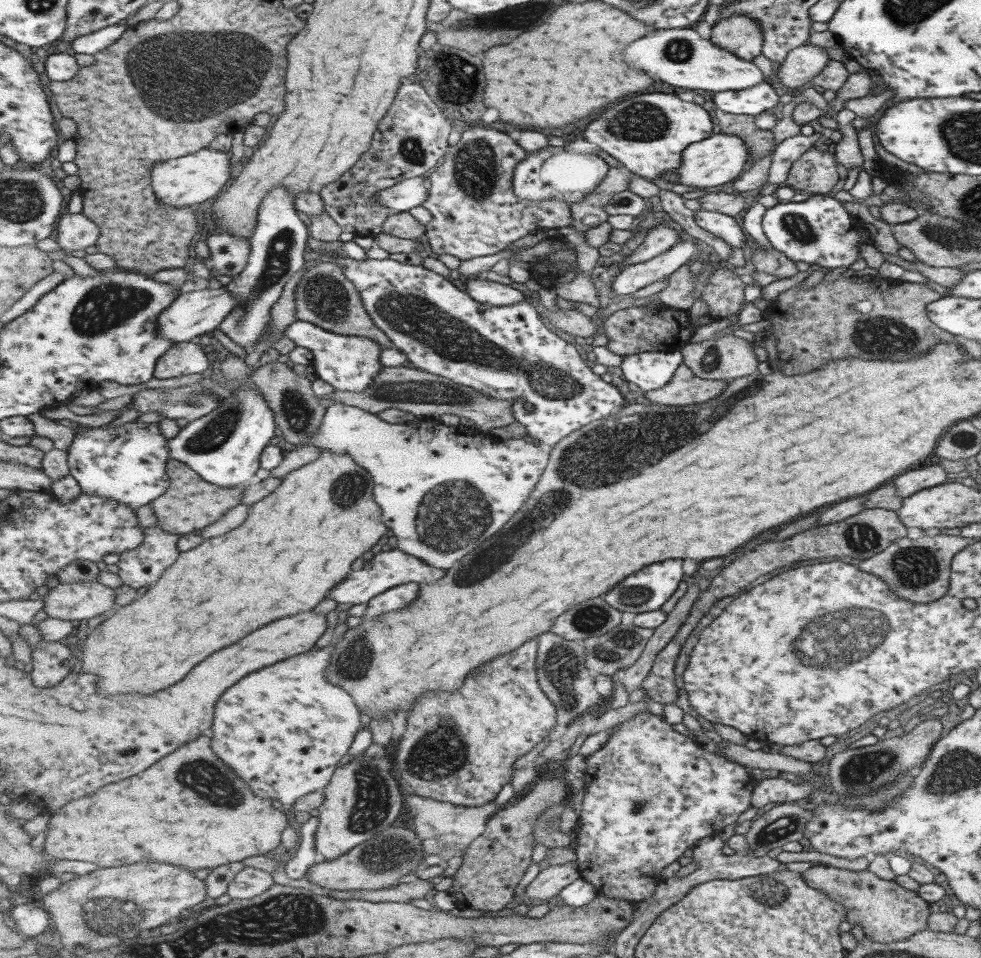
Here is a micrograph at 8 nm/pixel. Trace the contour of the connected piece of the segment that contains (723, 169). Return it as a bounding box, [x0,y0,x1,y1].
[677,133,747,188]

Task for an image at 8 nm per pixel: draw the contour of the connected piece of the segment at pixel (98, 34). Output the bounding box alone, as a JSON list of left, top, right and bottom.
[70,24,129,55]

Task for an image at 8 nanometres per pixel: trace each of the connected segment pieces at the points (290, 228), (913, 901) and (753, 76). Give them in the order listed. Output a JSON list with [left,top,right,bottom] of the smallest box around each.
[[219,186,312,352],[800,865,929,942],[627,29,763,92]]

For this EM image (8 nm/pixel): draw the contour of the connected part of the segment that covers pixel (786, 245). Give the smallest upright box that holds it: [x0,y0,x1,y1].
[761,195,863,268]

